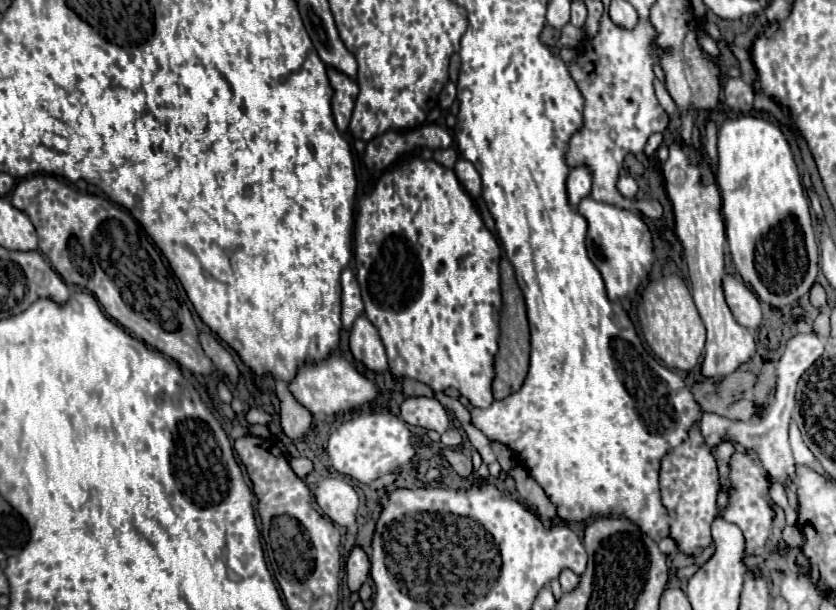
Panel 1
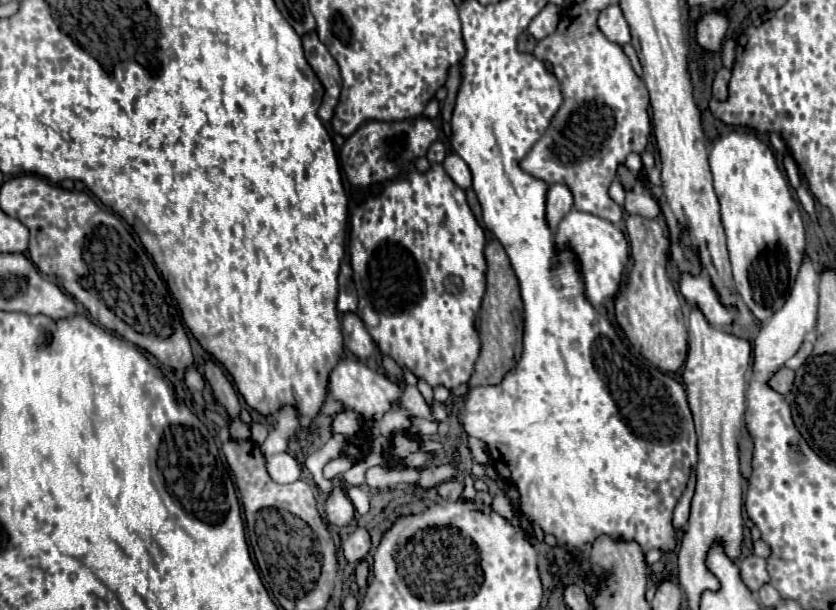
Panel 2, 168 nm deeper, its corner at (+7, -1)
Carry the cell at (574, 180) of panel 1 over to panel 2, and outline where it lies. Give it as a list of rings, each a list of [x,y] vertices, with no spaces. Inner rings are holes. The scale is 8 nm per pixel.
[[[553,184],[547,190],[547,226],[551,226],[551,230],[557,230],[557,224],[561,222],[563,216],[569,214],[571,208],[573,196],[569,188],[563,184]]]

